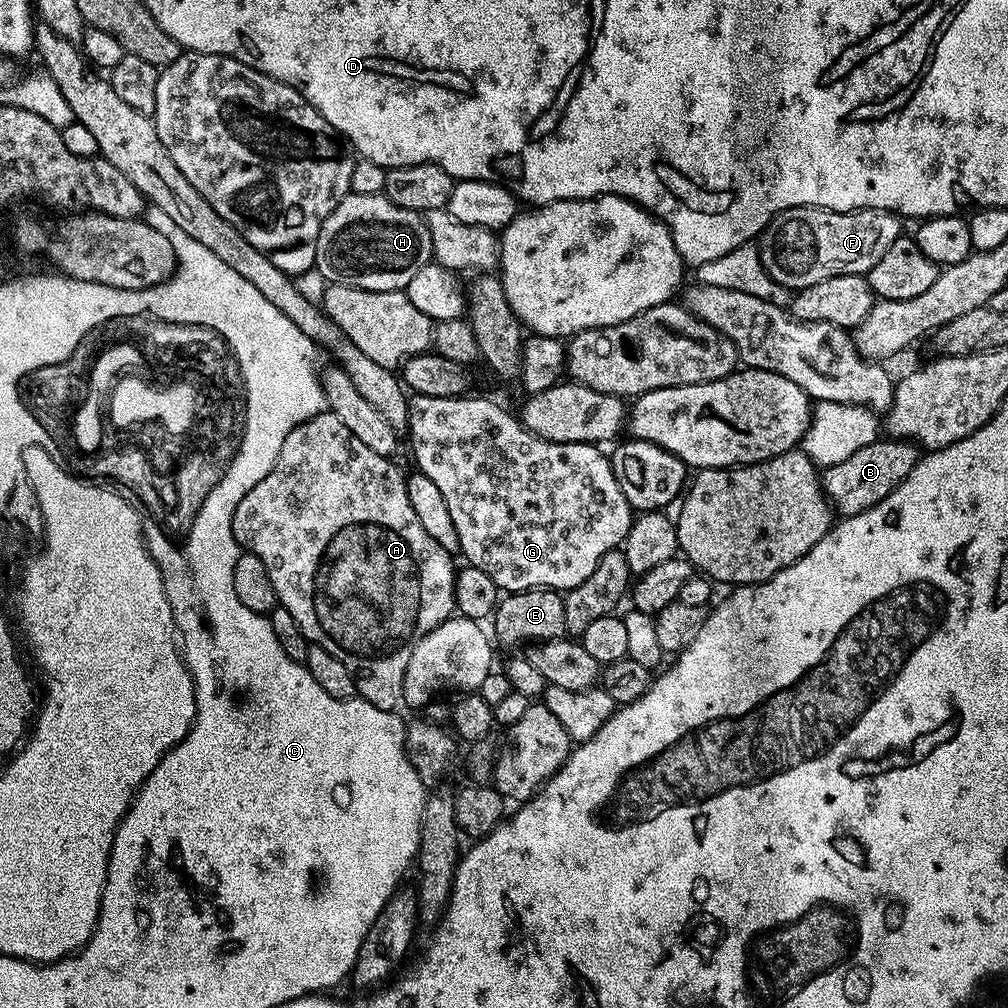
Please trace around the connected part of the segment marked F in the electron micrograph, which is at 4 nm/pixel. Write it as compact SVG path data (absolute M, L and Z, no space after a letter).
M788 208L777 214L760 233L760 261L766 274L789 290L814 286L814 282L835 276L863 276L878 266L878 258L882 258L882 254L886 254L886 250L890 250L890 246L894 246L896 239L902 235L900 224L901 217L896 213L879 212L877 208L857 208L854 212L831 212L828 208Z

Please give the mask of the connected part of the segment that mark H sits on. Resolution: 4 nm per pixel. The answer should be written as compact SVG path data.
M349 192L342 202L322 222L322 230L315 242L315 271L321 272L328 284L353 284L355 288L378 290L379 292L398 292L407 289L410 278L422 270L432 260L432 243L430 230L426 230L426 222L421 213L414 210L402 210L402 206L394 206L388 197L381 194L354 194Z

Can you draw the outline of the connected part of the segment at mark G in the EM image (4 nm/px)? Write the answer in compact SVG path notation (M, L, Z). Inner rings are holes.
M473 394L455 396L454 398L430 398L429 396L413 395L408 401L408 430L406 439L412 443L412 456L416 459L415 467L426 474L426 478L433 480L446 498L446 507L450 510L450 518L454 518L454 530L458 530L460 552L467 563L473 568L490 574L497 589L505 593L521 592L531 588L555 588L567 590L586 582L590 574L594 574L594 566L602 558L602 554L617 551L623 545L626 534L630 530L634 519L634 510L630 502L626 502L626 494L618 487L618 480L614 478L612 461L604 456L595 444L563 444L550 442L527 432L523 424L515 415L512 416L500 404L492 400L479 400Z

